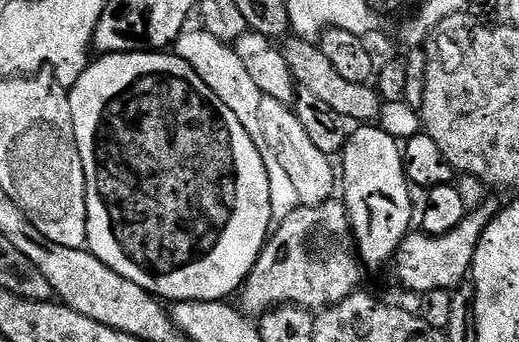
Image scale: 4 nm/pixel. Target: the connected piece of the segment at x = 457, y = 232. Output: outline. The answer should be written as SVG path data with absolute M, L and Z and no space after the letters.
M485 204L478 210L469 211L462 223L447 234L434 235L425 232L407 234L392 259L392 267L394 266L395 272L398 273L403 288L415 290L415 295L421 296L433 290L453 291L463 285L474 265L476 248L482 233L485 232L487 224L494 219L496 210L490 206Z

